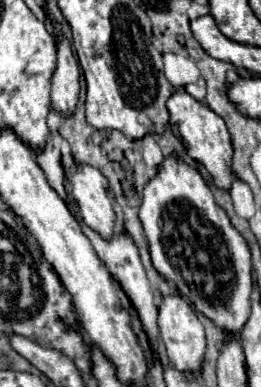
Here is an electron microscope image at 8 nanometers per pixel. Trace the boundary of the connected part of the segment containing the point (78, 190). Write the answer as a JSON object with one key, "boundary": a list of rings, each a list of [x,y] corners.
{"boundary":[[[80,165],[74,175],[68,175],[68,193],[78,203],[82,221],[108,239],[116,221],[114,197],[108,187],[108,179],[98,169]]]}

